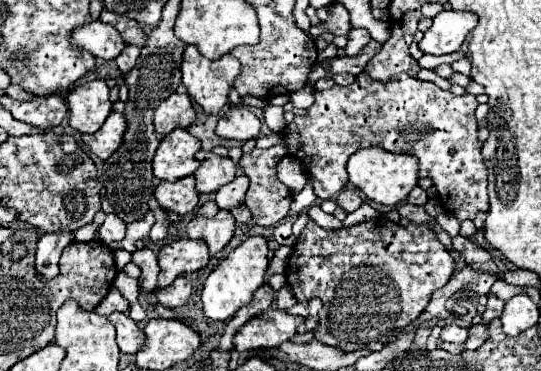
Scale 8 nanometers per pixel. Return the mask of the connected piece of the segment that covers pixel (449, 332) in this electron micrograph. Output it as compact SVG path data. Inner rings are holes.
M449 323L441 329L441 341L449 341L449 343L465 343L467 339L467 329L461 329L455 323Z

